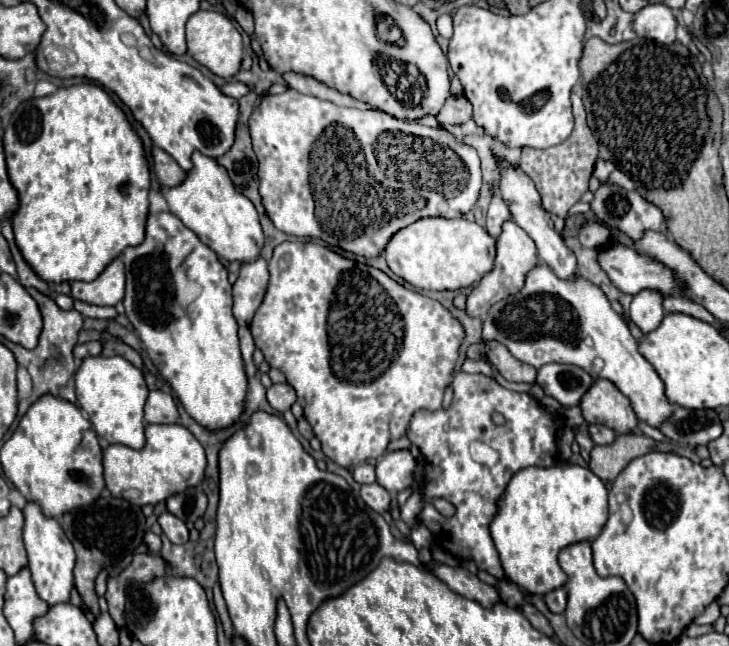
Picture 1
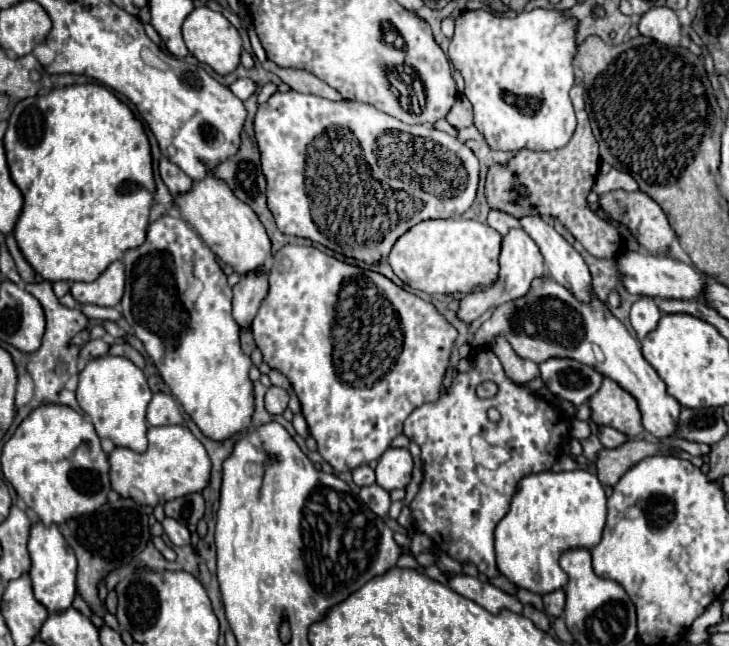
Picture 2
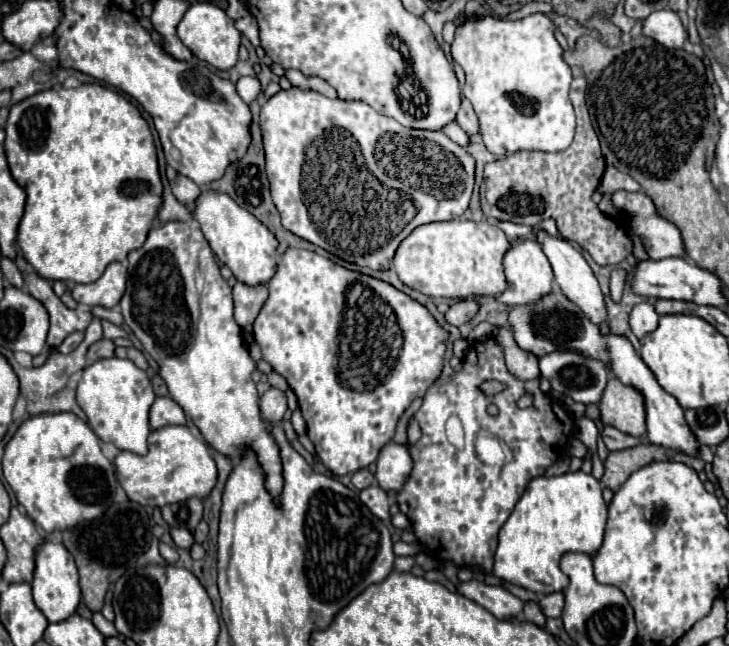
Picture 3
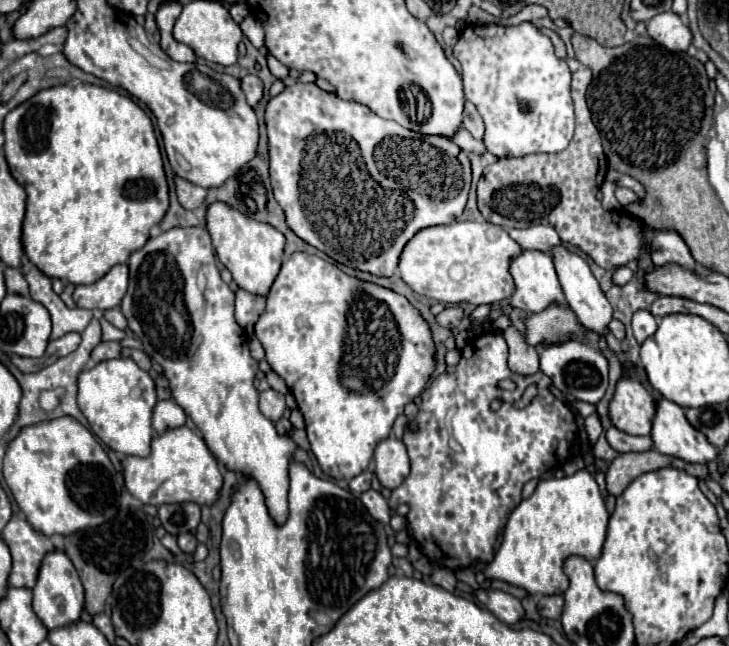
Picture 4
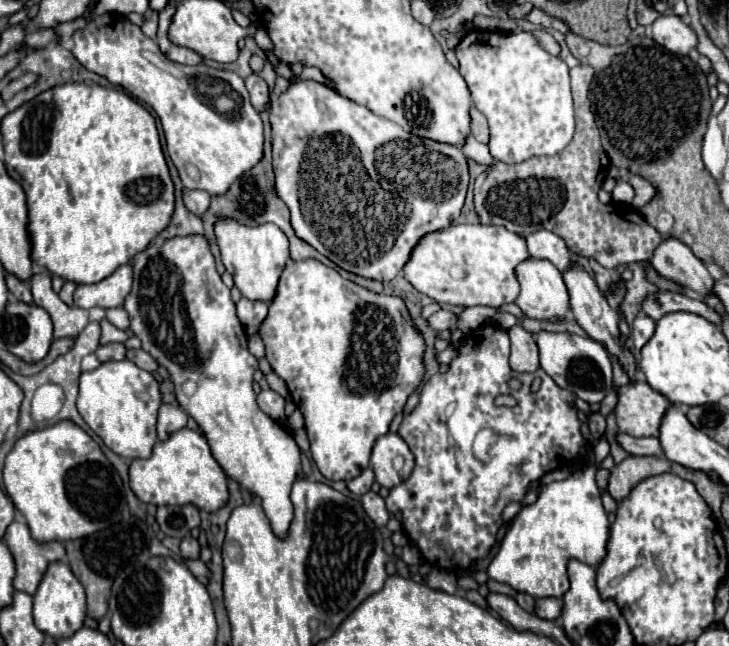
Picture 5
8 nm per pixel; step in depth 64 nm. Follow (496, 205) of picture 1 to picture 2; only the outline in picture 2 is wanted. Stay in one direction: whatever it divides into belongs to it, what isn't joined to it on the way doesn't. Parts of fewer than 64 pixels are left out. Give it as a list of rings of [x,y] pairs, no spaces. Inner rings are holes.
[[[490,210],[490,214],[488,214],[488,224],[490,224],[494,230],[498,230],[502,236],[508,234],[508,230],[512,230],[512,228],[522,228],[520,222],[518,222],[514,216],[510,216],[510,214],[506,214],[506,212],[498,212],[498,210]]]

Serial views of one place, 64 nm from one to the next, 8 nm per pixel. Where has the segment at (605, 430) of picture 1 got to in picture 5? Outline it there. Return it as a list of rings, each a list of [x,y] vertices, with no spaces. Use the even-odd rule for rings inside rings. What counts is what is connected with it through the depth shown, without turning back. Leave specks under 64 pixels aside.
[[[620,434],[618,442],[622,444],[622,448],[626,452],[636,454],[636,456],[654,456],[654,458],[664,456],[664,450],[662,450],[658,438],[634,438],[628,434]]]

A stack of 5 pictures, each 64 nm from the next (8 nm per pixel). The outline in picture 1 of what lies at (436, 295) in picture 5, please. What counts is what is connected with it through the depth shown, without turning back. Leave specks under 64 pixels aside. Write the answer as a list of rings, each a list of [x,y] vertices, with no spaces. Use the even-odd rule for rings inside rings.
[[[422,218],[402,228],[384,250],[390,270],[420,290],[462,290],[470,288],[488,270],[496,258],[496,238],[486,228],[464,218]]]

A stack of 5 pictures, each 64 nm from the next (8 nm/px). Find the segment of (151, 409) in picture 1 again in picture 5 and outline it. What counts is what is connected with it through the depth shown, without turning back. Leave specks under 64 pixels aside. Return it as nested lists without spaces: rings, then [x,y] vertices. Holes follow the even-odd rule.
[[[162,404],[160,412],[158,412],[158,440],[164,442],[164,438],[168,438],[168,434],[182,430],[186,426],[186,422],[188,422],[188,416],[180,406]]]

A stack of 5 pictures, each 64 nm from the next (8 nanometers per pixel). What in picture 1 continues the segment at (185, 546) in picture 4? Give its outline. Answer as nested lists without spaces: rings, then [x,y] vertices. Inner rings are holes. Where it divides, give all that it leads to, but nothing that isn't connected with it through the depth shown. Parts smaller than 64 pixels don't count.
[[[164,512],[160,518],[158,518],[164,534],[168,536],[168,540],[172,544],[186,544],[188,542],[188,528],[182,520],[178,520],[176,516],[172,516],[170,512]]]

